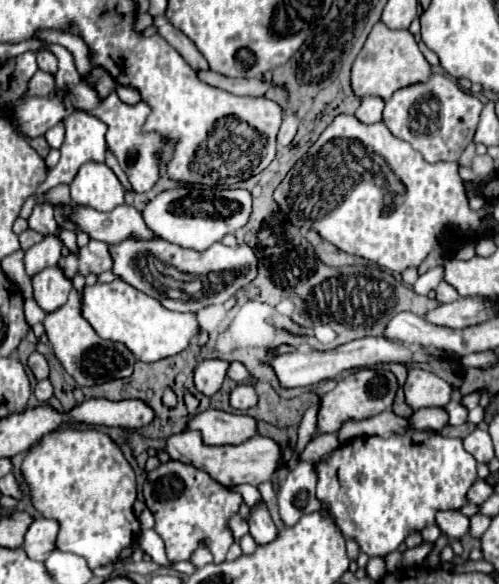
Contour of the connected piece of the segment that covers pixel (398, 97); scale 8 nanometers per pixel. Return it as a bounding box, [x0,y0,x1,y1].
[382,74,482,162]

